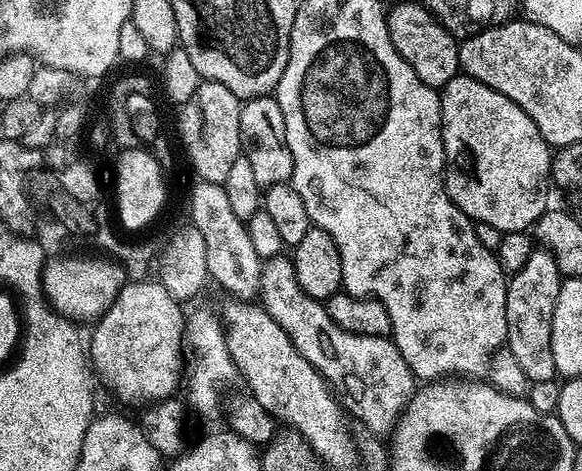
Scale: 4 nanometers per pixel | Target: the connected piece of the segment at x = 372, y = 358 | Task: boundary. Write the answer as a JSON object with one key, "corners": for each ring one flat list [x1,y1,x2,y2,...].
{"corners":[[286,255,263,264,260,304,276,323,280,323,296,351,300,351,300,355,304,355,304,359,308,359,308,363,312,363,312,367,316,367,316,371,320,371,339,394,350,396,354,413,366,424,367,431,375,433,373,436,378,439,389,438,416,392,415,375,393,340,390,337,352,335,336,327,325,304,309,297,304,287,300,287,293,260]]}

